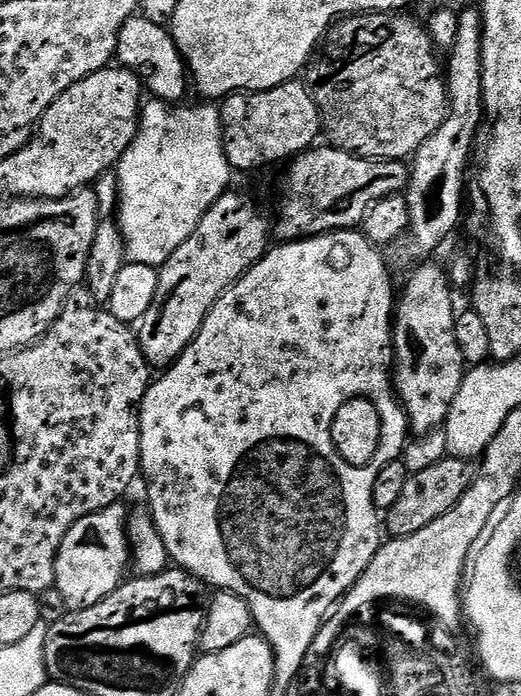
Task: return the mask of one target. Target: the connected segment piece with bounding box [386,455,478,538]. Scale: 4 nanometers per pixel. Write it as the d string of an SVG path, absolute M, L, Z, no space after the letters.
M449 455L447 459L436 460L426 465L421 472L413 471L409 475L406 490L402 490L402 498L398 498L398 502L386 510L386 532L389 537L406 537L425 529L435 519L454 510L462 496L470 490L477 478L477 465L459 456Z

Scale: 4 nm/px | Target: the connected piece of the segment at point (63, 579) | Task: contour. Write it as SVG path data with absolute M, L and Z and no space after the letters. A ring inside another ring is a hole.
M120 502L111 504L109 508L104 508L100 512L95 512L74 522L74 526L68 531L66 538L62 538L62 546L58 550L58 558L54 566L56 575L54 587L60 591L62 598L66 598L69 612L81 612L98 606L98 602L102 602L107 596L114 594L114 590L118 590L120 585L125 583L124 571L130 568L130 512L127 512L122 505L123 503Z

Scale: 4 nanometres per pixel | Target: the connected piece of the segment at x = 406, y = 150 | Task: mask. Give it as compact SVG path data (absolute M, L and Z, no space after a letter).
M370 12L341 19L329 28L328 34L324 37L314 59L309 63L306 69L306 83L320 111L323 135L326 140L328 136L327 143L331 147L340 148L343 152L353 152L356 156L363 156L365 160L398 160L404 162L415 157L416 151L442 126L448 110L448 85L445 73L442 71L442 60L436 57L438 49L436 43L430 38L427 27L421 21L419 24L418 21L411 20L410 17L404 15L408 14Z

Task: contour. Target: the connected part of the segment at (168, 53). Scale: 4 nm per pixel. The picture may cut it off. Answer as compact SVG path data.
M135 15L129 18L118 34L118 46L115 59L119 67L128 68L147 81L146 88L158 100L180 102L184 95L190 92L190 72L186 67L184 55L178 50L176 40L165 25L150 22L150 18Z

